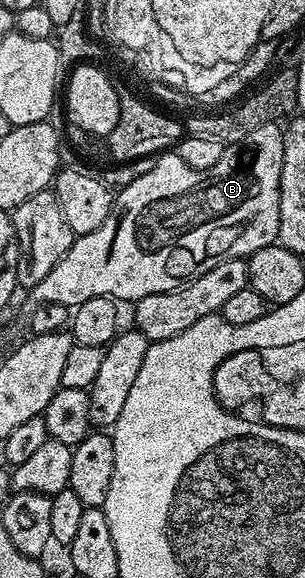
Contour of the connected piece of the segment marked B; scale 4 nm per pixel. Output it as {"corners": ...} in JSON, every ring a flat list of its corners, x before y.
{"corners":[[268,123,260,128,255,128,254,132,250,132,248,136,238,140,237,143,225,145,222,160,218,160,218,164,214,164,214,168,209,170,195,170,186,164,182,164,182,156,178,156,175,152,161,153,156,158,154,168,150,168,150,172,142,172,142,176,138,176,138,180,119,187,112,204,110,216,104,221,102,228,94,228,89,230,87,234,79,235,66,252,66,256,62,256,62,260,58,260,58,264,54,264,54,268,50,268,46,280,42,280,37,286,31,287,31,297,36,297,35,301,40,304,49,302,50,304,62,304,69,308,81,306,91,298,110,298,119,300,121,303,124,301,128,302,128,304,134,304,140,298,145,298,151,294,176,290,178,287,183,286,185,282,195,278,197,274,205,274,207,270,214,268,214,264,222,264,222,260,230,260,231,258,247,259,248,255,273,245,278,239,283,151,284,130,277,123]]}

